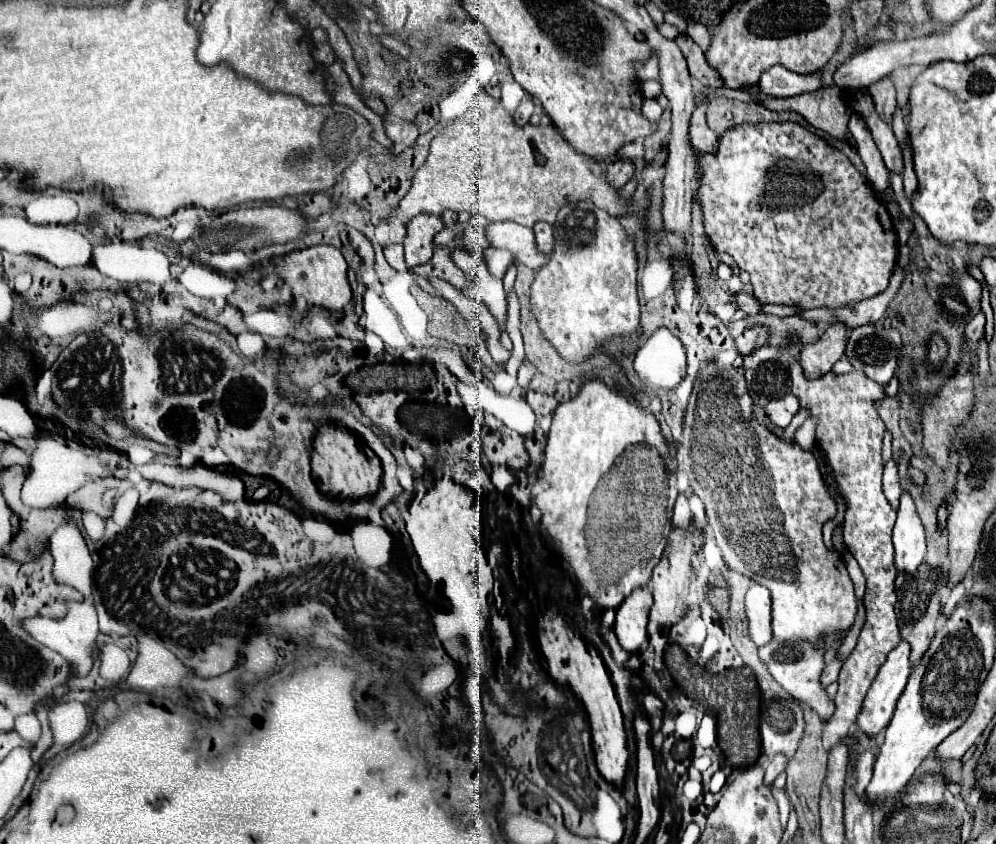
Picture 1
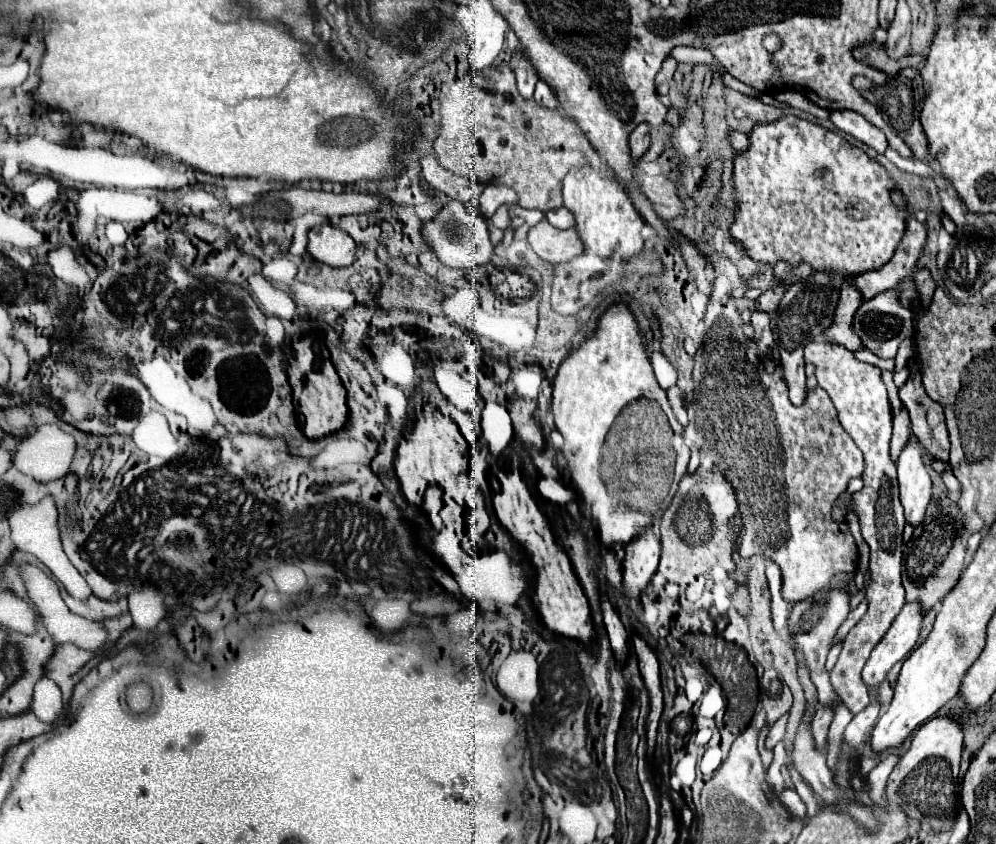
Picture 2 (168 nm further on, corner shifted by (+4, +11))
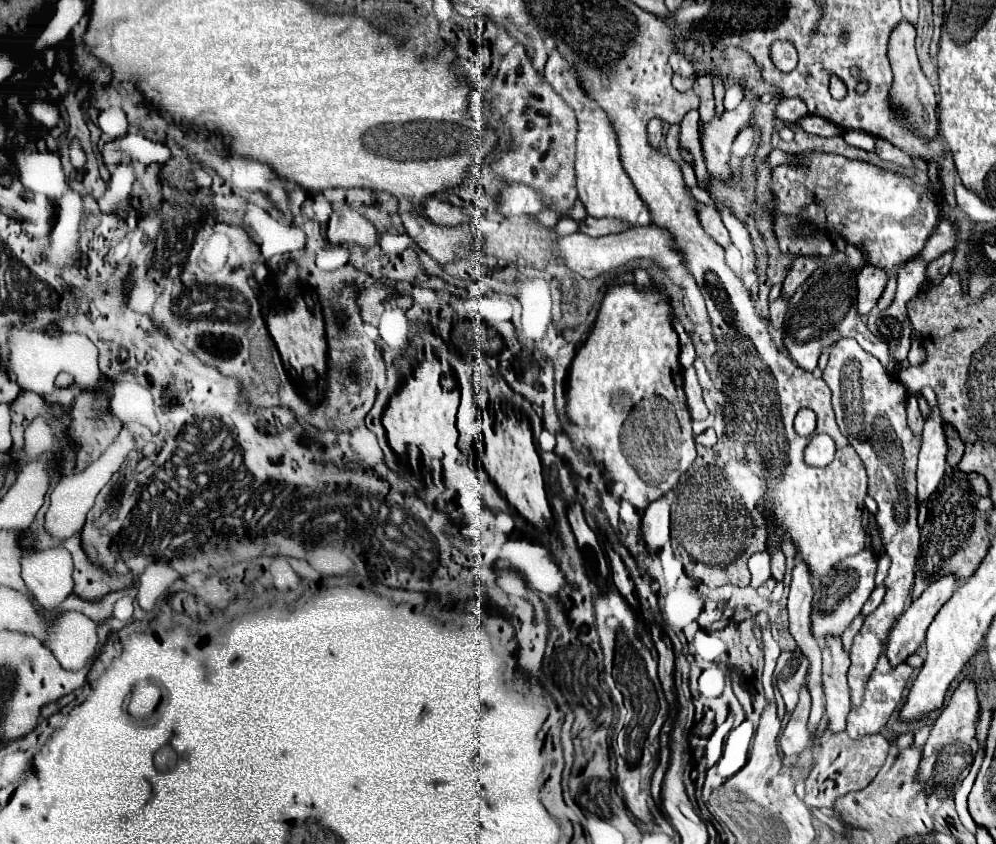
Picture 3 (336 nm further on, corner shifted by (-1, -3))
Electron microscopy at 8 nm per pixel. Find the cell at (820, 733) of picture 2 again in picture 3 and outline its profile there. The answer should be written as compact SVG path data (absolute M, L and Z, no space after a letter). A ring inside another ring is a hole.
M827 639L823 643L823 689L825 689L825 701L827 701L827 731L839 733L847 727L847 715L851 711L851 695L847 685L847 669L849 669L849 655L843 651L841 639Z

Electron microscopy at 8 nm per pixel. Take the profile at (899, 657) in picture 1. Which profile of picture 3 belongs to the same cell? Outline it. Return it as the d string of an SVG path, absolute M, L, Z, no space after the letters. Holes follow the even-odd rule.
M953 577L939 579L931 583L929 589L925 589L925 593L911 603L911 607L905 611L905 615L899 619L899 623L893 627L889 635L885 655L891 667L905 663L907 657L917 653L919 645L925 641L925 633L933 623L939 607L947 603L955 587L957 587L957 581Z

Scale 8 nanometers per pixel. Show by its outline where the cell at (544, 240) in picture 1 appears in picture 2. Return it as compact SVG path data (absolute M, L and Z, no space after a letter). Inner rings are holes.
M560 207L560 209L552 209L546 213L546 219L558 227L558 229L570 229L574 227L574 215L566 209L566 207Z

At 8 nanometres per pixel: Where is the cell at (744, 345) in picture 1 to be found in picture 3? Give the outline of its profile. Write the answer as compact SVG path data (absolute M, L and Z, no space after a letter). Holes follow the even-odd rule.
M797 257L793 261L793 267L787 275L787 279L783 281L783 289L781 289L781 297L783 299L789 299L795 289L813 273L813 269L817 267L817 259L811 259L811 257Z

